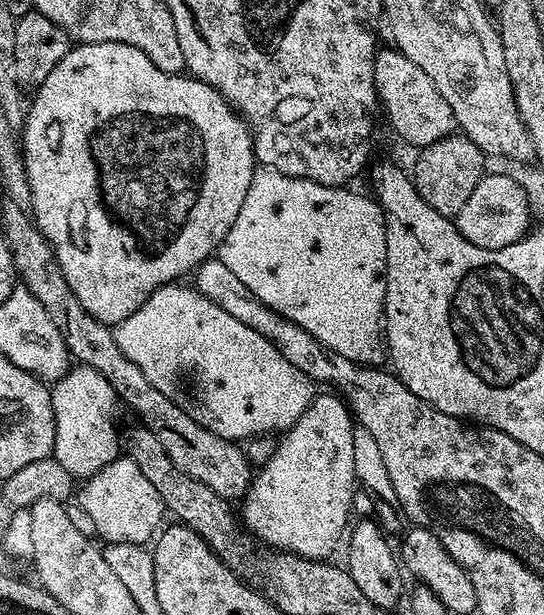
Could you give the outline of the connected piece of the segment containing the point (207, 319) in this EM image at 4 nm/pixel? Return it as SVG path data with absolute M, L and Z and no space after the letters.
M180 286L159 288L130 318L115 325L114 335L118 350L130 362L140 365L148 356L154 358L154 370L150 374L156 382L172 380L176 371L196 374L196 394L200 409L194 415L205 428L233 442L245 442L251 436L272 432L276 424L293 424L308 409L304 404L304 380L306 377L284 357L264 336L259 336L250 326L238 322L226 310L201 296L199 292Z

